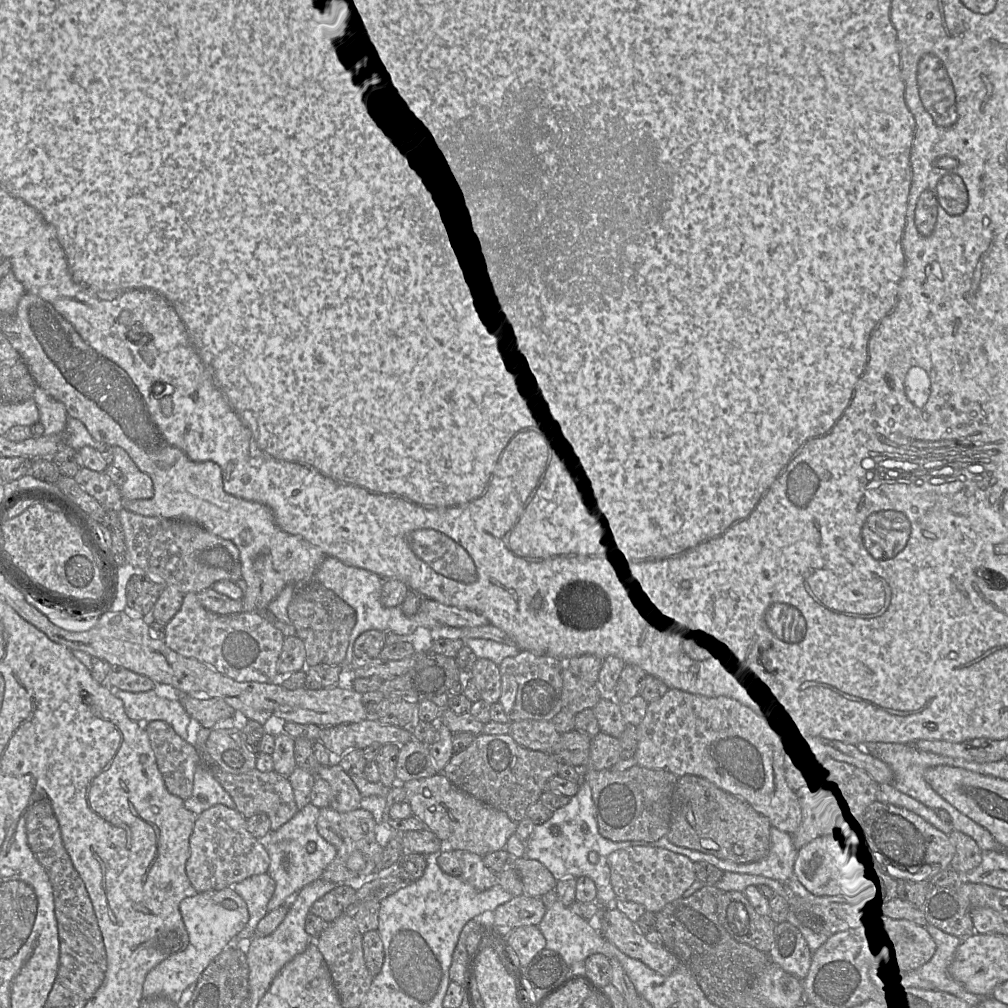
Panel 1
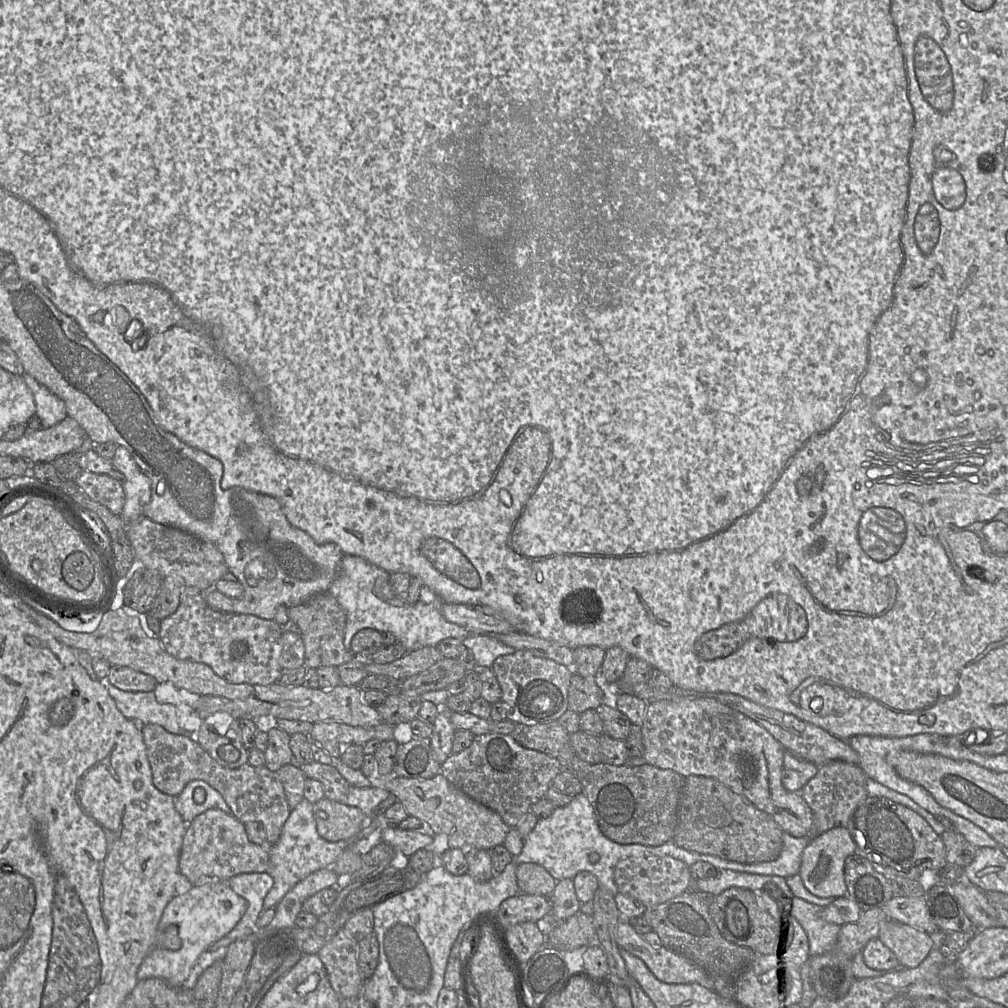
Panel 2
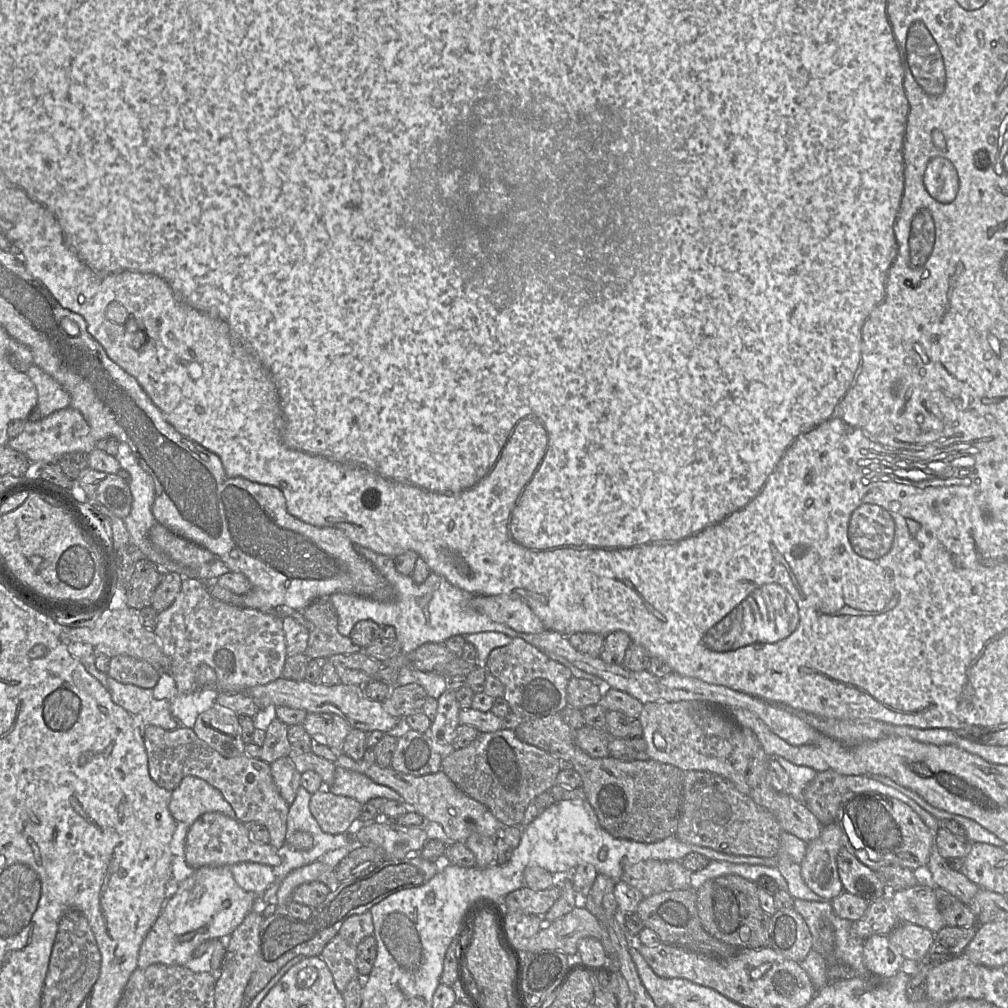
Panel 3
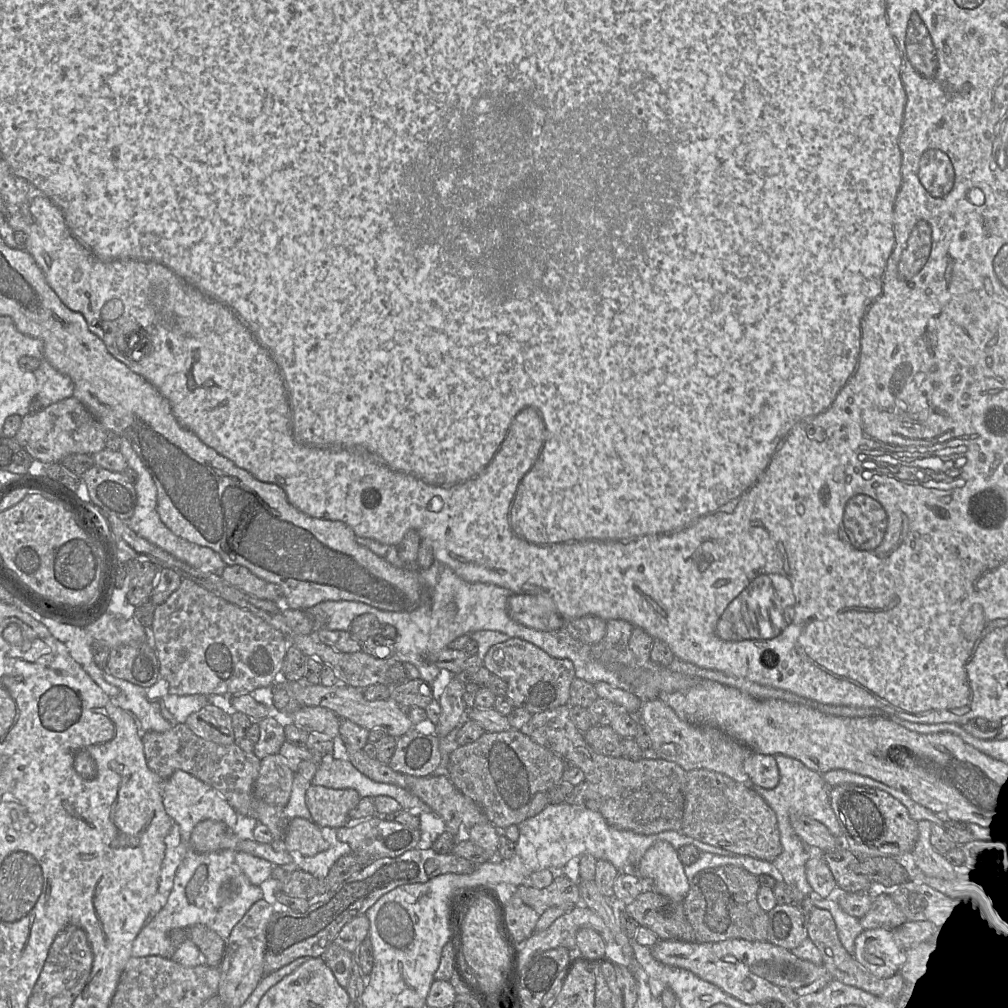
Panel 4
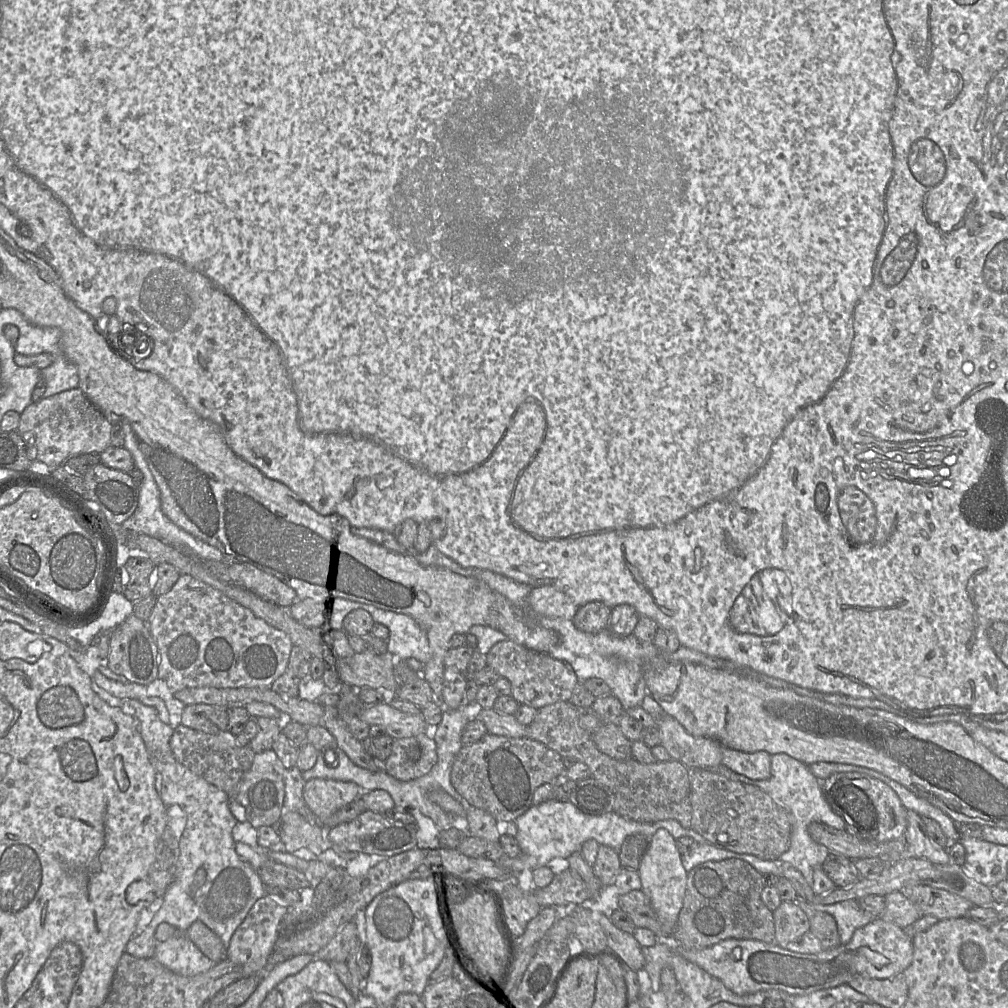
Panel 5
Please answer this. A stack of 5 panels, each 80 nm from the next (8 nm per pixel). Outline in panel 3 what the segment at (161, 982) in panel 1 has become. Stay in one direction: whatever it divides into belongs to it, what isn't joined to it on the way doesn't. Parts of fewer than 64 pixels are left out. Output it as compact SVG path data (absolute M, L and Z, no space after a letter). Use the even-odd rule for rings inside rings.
M205 866L179 883L176 892L167 898L162 911L145 936L138 954L138 967L146 968L152 964L186 965L193 957L200 957L209 947L209 940L225 940L243 922L258 901L252 893L243 890L234 880L229 866Z

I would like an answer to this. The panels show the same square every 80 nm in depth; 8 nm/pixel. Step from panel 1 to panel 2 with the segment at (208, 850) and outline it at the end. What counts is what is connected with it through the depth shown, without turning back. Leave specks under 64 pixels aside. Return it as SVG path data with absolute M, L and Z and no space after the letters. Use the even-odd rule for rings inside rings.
M211 808L187 823L179 869L193 885L228 881L242 873L267 872L269 845L249 840L244 823L220 809Z

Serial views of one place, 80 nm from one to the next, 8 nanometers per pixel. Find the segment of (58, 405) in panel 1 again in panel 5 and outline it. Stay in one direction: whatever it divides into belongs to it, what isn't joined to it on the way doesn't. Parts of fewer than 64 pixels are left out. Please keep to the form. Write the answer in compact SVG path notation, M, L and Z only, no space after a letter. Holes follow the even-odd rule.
M63 352L54 356L50 366L41 370L41 378L46 383L43 398L77 388L79 385L77 367L65 357Z

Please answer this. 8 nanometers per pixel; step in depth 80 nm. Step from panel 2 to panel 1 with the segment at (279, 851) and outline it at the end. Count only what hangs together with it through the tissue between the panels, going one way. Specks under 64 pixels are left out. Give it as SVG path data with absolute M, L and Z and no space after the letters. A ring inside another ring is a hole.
M307 804L278 830L271 831L262 840L270 858L268 874L275 881L275 891L270 899L268 912L287 904L290 897L304 886L321 878L323 871L334 860L337 849L327 842L317 830L320 808Z

